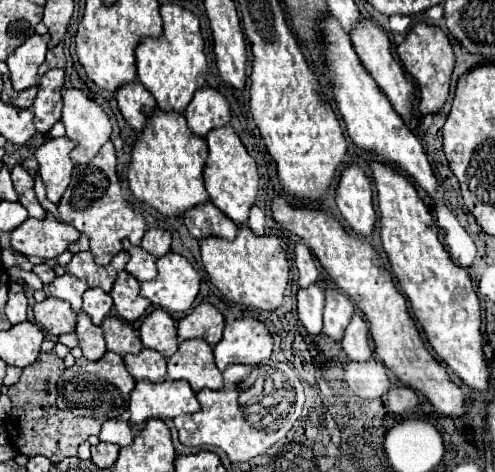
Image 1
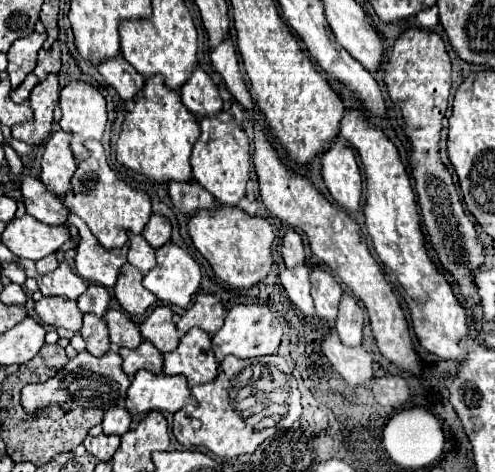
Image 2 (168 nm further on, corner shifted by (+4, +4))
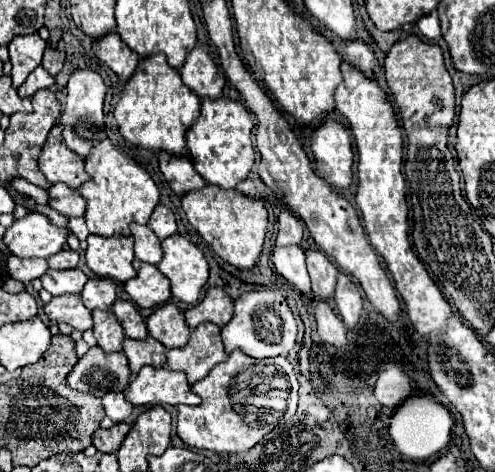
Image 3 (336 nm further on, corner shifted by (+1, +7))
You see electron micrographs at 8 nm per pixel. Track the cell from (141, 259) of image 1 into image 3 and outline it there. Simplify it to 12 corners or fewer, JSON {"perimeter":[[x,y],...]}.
{"perimeter":[[130,224],[136,258],[158,264],[160,240],[148,226]]}

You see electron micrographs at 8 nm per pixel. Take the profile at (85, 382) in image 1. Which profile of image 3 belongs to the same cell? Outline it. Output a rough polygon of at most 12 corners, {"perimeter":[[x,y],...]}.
{"perimeter":[[90,348],[68,386],[102,398],[130,382],[124,352]]}

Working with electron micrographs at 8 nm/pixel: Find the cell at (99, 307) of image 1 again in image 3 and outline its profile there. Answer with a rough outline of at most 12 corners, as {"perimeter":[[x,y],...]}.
{"perimeter":[[108,278],[86,282],[80,296],[88,310],[110,310],[116,284]]}

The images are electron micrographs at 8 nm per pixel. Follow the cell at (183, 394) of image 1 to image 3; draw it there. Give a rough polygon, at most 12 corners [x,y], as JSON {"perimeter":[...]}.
{"perimeter":[[144,366],[130,382],[134,406],[180,406],[190,394],[184,372]]}

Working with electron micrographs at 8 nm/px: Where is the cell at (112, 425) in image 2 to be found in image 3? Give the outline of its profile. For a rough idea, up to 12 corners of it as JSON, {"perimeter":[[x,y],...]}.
{"perimeter":[[122,392],[102,398],[106,416],[124,422],[132,414],[132,404]]}

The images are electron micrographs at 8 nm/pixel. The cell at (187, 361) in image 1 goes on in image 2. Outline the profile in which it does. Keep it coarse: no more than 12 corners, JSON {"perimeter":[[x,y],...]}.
{"perimeter":[[191,329],[165,353],[163,373],[189,387],[219,375],[211,335]]}

